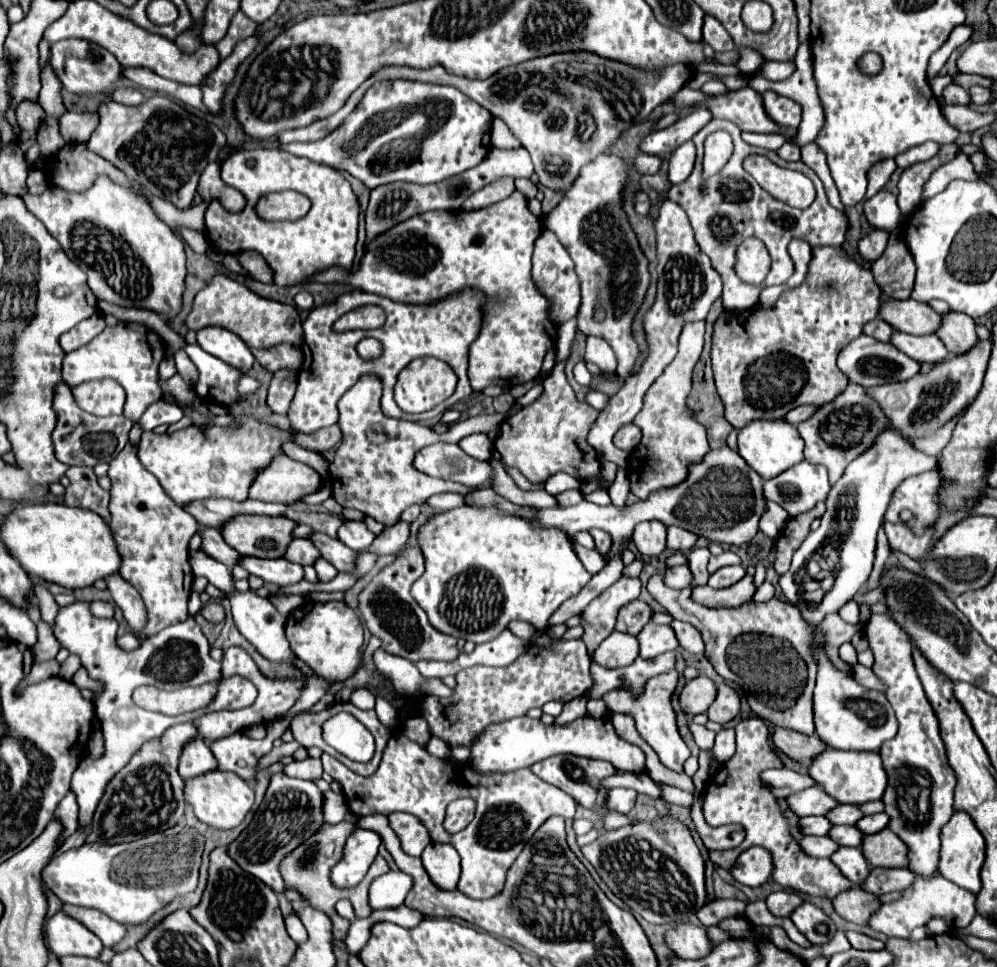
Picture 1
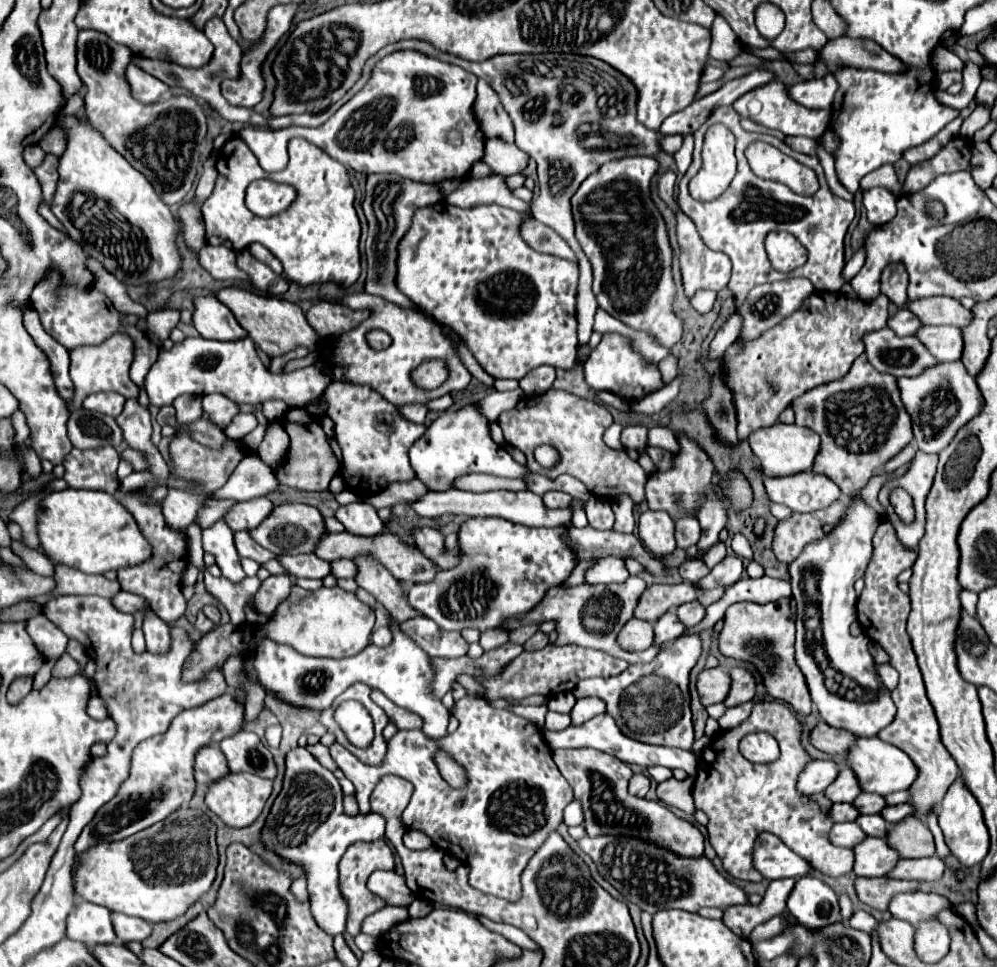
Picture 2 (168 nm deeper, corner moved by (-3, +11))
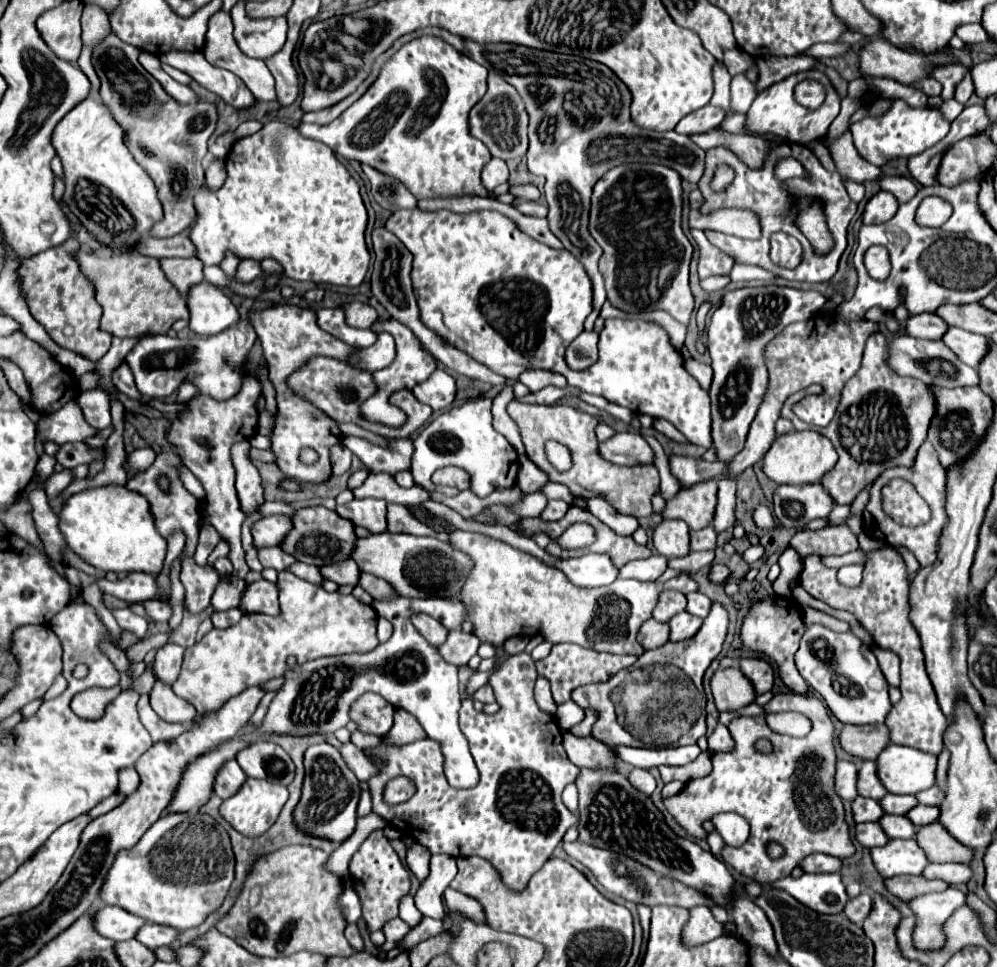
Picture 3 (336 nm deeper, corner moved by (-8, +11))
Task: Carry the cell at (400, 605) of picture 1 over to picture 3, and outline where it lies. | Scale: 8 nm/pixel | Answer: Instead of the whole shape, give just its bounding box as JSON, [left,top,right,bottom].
[438,630,480,666]

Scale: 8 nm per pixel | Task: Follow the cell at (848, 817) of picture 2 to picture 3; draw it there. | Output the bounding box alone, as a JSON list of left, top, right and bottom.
[852,796,884,822]

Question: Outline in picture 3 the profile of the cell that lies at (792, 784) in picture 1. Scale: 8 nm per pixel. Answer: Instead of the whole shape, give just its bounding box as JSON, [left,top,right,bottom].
[836,760,858,800]

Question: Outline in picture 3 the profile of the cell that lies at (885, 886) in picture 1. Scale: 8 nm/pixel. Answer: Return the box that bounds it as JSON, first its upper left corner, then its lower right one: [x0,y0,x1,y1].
[924,864,972,884]

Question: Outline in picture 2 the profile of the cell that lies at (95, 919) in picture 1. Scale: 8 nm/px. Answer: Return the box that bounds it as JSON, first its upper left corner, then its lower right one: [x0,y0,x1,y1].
[111,912,151,942]

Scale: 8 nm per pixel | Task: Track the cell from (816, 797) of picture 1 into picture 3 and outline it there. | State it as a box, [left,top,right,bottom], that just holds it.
[858,762,888,798]

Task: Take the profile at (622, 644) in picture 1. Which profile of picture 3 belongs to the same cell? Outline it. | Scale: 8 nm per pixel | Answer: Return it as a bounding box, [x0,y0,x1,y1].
[638,618,670,650]

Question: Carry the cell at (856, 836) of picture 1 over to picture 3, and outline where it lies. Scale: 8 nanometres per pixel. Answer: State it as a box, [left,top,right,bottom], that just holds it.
[880,814,916,838]

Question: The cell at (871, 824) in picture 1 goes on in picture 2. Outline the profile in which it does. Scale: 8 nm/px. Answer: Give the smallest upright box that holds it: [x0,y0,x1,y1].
[881,804,913,824]

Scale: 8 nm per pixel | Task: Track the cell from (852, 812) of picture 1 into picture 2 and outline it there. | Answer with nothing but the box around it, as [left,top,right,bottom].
[853,792,885,814]

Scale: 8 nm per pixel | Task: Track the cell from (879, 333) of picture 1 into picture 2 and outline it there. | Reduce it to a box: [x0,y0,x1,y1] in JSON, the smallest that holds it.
[887,308,921,336]

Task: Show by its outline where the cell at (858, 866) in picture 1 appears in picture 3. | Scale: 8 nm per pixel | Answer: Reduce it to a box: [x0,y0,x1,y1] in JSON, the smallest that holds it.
[872,840,930,878]

